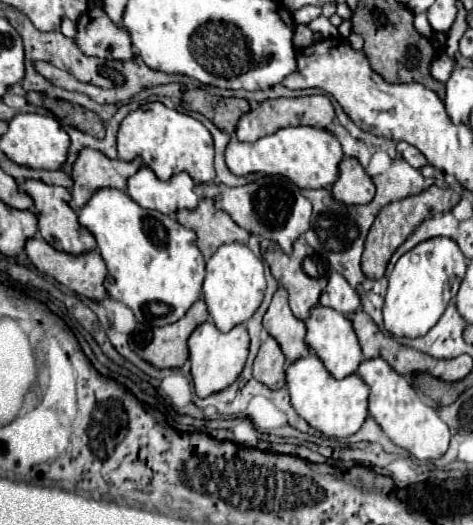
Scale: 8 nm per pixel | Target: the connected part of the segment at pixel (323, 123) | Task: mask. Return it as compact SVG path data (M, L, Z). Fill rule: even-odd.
M310 95L310 97L296 97L296 99L266 99L256 109L244 113L236 125L236 139L238 141L256 141L264 135L272 135L282 127L290 125L310 125L318 129L326 129L334 121L334 107L328 97L324 95Z

